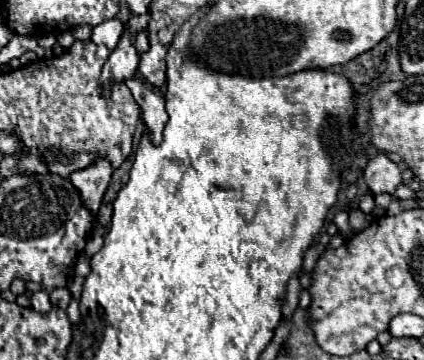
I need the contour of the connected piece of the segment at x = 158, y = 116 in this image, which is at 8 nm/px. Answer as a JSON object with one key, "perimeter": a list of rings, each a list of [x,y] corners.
{"perimeter":[[[129,79],[125,81],[129,91],[133,93],[133,99],[143,111],[143,123],[145,123],[145,133],[151,137],[153,145],[159,145],[163,141],[163,127],[167,123],[167,111],[165,111],[165,101],[163,97],[153,91],[147,83],[141,79]]]}

